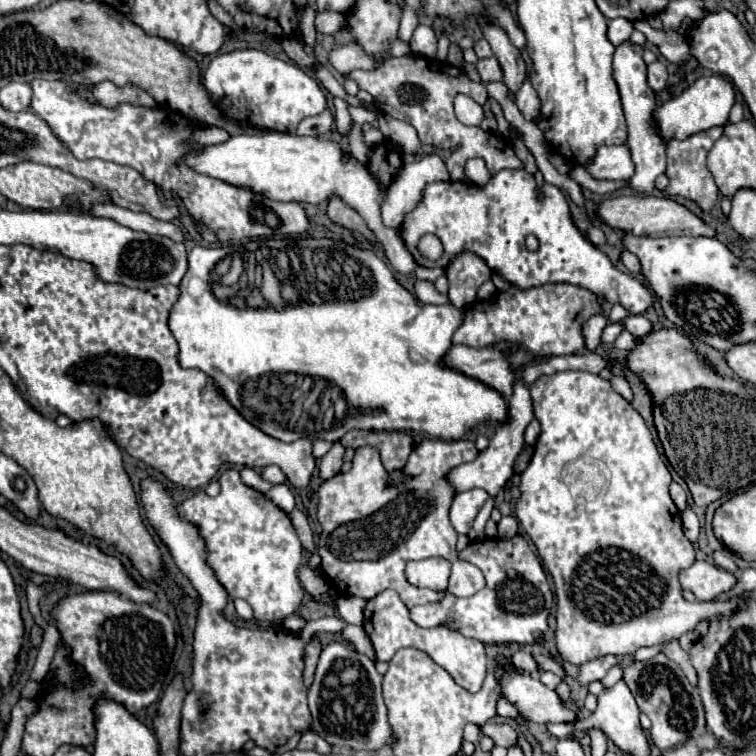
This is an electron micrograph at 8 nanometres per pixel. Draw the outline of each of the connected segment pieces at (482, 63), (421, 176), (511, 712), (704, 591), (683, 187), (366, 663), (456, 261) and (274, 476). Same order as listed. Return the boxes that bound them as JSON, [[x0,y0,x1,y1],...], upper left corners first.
[[477,58,503,84],[381,154,447,229],[497,696,528,722],[679,562,737,600],[663,128,723,214],[309,642,393,752],[445,252,491,310],[261,466,287,484]]

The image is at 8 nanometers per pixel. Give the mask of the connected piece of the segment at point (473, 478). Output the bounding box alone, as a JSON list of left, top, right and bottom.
[445,378,533,496]

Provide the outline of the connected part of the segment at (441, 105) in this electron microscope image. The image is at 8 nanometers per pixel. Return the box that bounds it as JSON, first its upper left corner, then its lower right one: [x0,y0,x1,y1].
[347,54,523,175]

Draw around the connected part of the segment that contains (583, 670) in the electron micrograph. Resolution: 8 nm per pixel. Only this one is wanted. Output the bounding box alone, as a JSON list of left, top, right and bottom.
[579,656,619,684]

